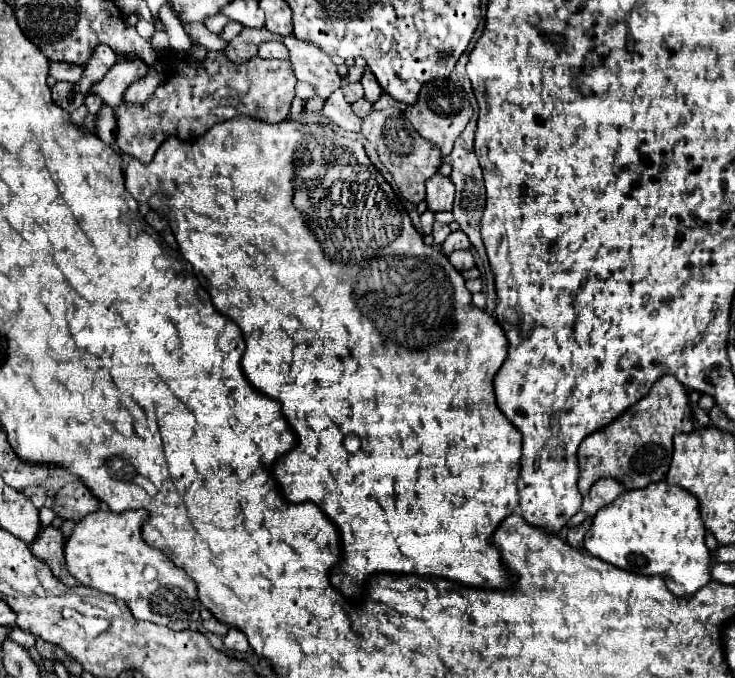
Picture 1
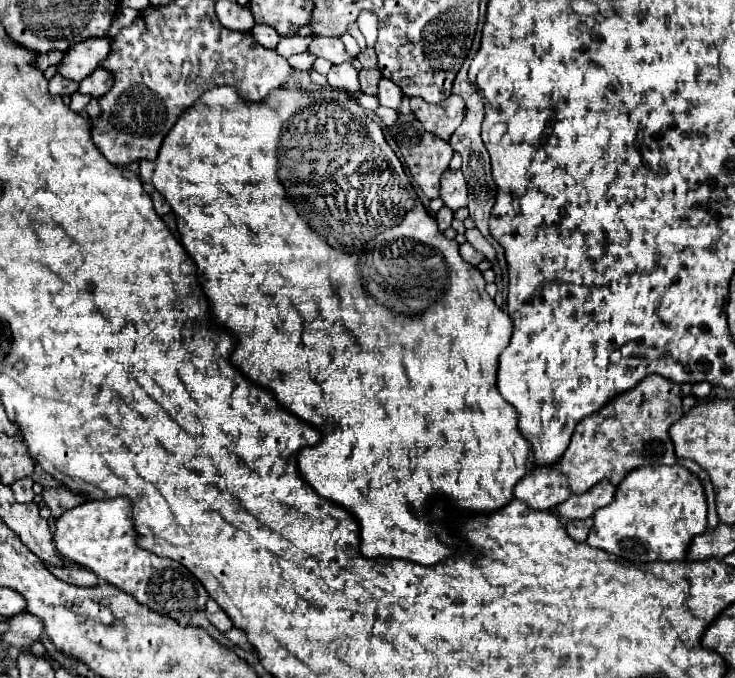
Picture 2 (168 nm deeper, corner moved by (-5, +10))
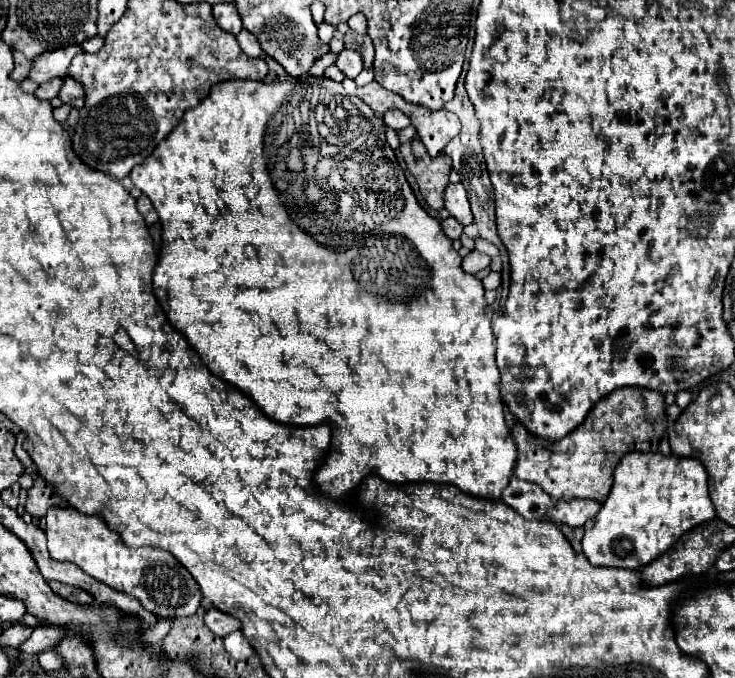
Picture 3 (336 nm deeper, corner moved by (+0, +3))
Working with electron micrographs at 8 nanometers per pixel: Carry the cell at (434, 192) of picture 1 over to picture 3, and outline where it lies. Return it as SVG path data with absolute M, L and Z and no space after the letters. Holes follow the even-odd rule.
M449 183L445 189L445 209L451 217L455 217L461 225L469 225L473 221L467 191L461 183Z

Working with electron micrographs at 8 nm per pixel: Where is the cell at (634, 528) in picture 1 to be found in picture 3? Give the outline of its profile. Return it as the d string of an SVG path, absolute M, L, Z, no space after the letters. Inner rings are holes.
M633 451L615 467L615 483L591 527L585 527L583 553L591 565L641 569L661 557L685 531L715 517L707 493L707 473L689 457Z

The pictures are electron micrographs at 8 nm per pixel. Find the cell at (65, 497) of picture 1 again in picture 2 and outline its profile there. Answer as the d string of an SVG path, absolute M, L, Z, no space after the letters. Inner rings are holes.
M56 486L56 488L44 488L42 490L42 500L44 504L50 508L52 516L58 518L62 512L78 506L84 502L82 496L74 494L74 492L68 492L64 486Z

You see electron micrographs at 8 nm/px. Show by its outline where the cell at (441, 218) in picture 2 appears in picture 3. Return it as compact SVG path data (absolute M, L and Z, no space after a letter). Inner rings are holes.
M447 217L445 221L441 221L441 227L445 229L445 233L447 233L449 239L459 239L461 233L463 233L463 227L453 217Z

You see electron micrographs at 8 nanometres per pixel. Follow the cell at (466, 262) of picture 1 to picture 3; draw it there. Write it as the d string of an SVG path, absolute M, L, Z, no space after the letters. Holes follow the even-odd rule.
M471 251L465 259L463 259L463 269L467 271L467 273L477 273L477 271L481 271L481 269L487 269L489 267L489 261L491 261L491 257L487 257L487 255L483 255L483 253L479 253L479 251Z

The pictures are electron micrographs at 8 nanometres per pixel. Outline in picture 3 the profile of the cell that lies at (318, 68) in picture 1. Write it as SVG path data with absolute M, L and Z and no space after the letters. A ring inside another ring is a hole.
M343 49L341 55L337 55L337 61L335 65L339 67L339 71L345 73L345 77L349 79L355 79L361 69L363 69L363 61L361 61L361 55L357 51L351 51L351 49Z

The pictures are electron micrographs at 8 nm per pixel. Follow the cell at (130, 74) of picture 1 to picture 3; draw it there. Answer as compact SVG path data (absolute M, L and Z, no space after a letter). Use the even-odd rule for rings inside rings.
M65 79L65 85L59 93L59 99L63 103L71 103L75 109L81 109L85 105L85 87L81 87L81 83L77 83L75 79Z

